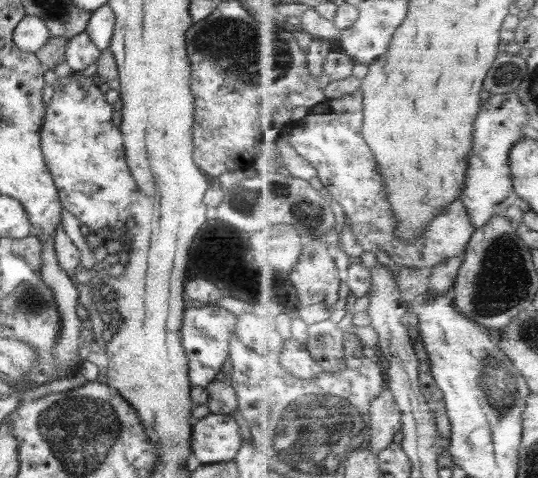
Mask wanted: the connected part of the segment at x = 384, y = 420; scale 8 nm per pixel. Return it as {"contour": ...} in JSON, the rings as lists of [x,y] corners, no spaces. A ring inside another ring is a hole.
{"contour":[[[389,388],[371,404],[371,429],[370,448],[377,455],[393,443],[394,434],[401,430],[401,412]]]}

